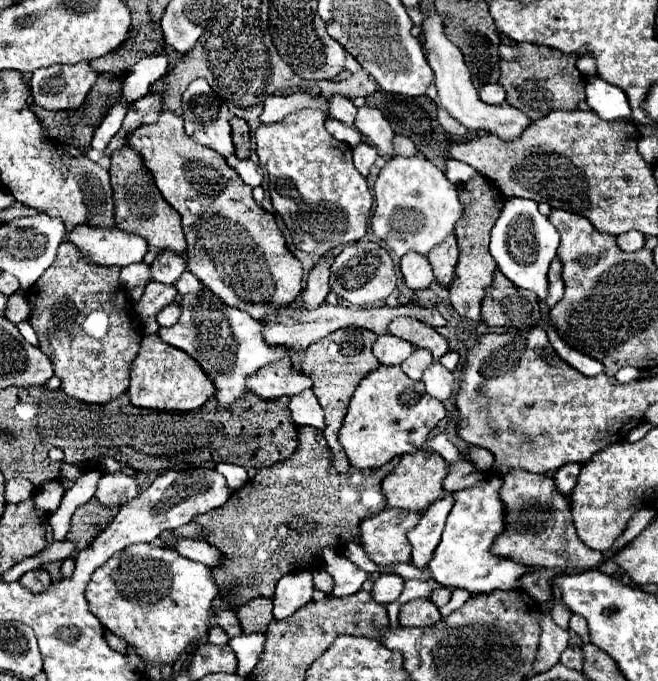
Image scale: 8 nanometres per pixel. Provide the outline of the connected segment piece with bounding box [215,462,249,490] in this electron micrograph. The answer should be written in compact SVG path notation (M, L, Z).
M219 462L217 466L215 466L225 478L227 478L227 486L231 488L231 490L237 490L237 488L241 488L245 482L247 482L247 470L245 468L241 468L241 466L237 466L237 464L227 464L227 462Z

